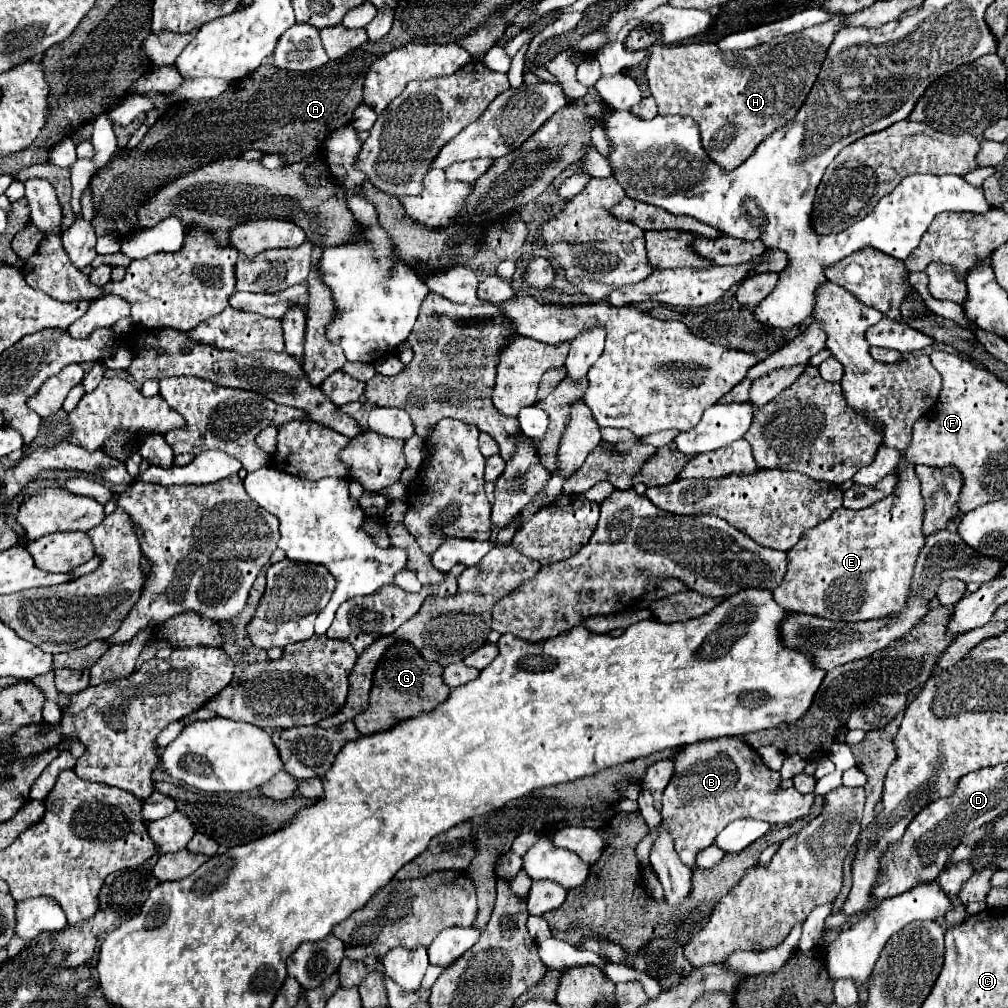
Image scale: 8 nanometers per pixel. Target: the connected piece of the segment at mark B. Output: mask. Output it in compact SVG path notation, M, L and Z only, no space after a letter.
M719 738L711 742L699 742L687 746L679 756L673 758L675 762L675 776L669 784L669 788L663 792L661 798L661 832L669 832L675 842L675 852L679 854L681 862L689 866L691 870L697 868L697 854L711 846L719 832L739 818L757 818L765 820L769 824L787 824L793 822L805 814L809 814L815 796L813 794L801 794L795 788L781 788L781 774L775 770L769 770L757 750L753 750L749 744L737 740L737 738Z

